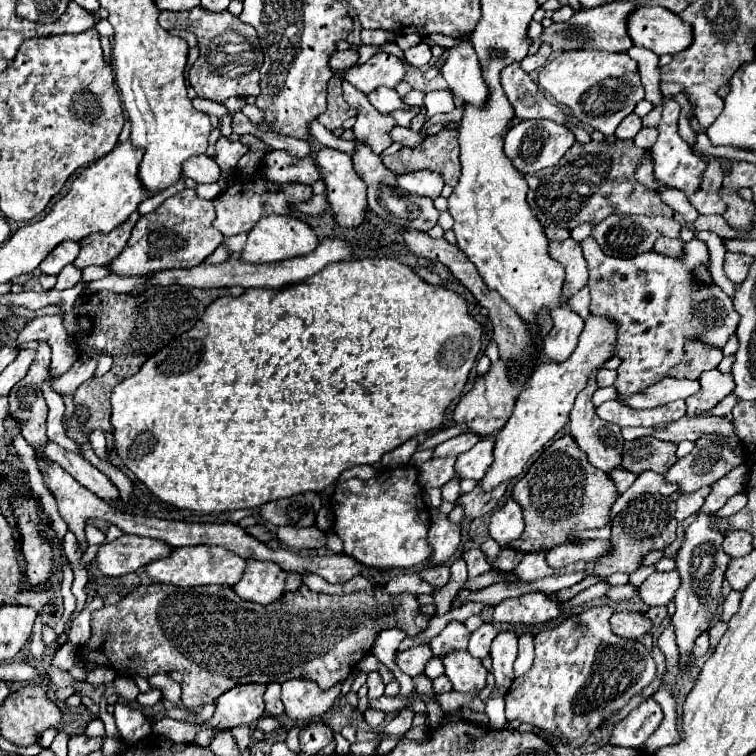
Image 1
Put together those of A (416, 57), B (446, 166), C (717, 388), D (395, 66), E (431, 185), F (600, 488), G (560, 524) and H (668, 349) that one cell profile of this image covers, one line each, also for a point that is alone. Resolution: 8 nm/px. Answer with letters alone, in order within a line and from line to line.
A
B
C
D
E
F G
H

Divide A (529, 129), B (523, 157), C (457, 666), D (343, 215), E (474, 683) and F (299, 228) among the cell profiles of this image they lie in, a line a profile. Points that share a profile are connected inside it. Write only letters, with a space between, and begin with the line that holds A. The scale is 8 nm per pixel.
A B
C E
D
F

